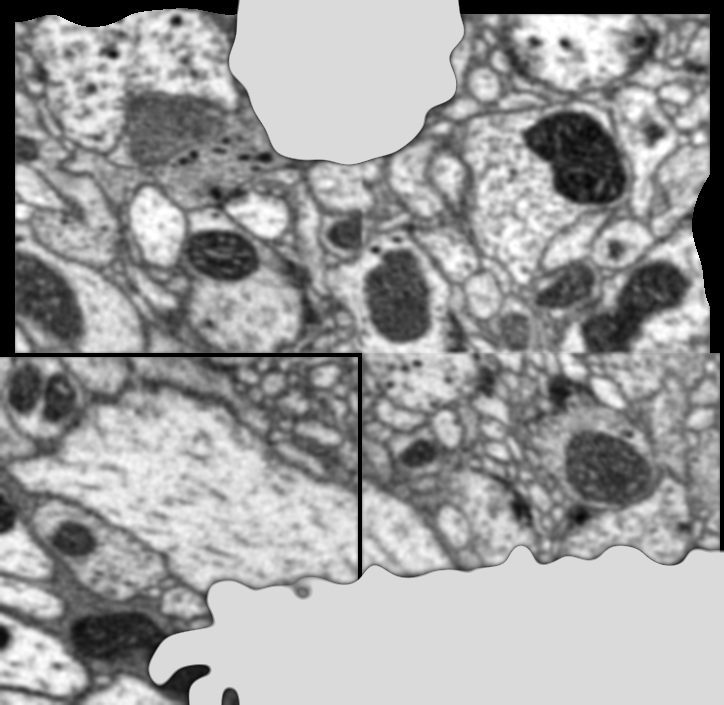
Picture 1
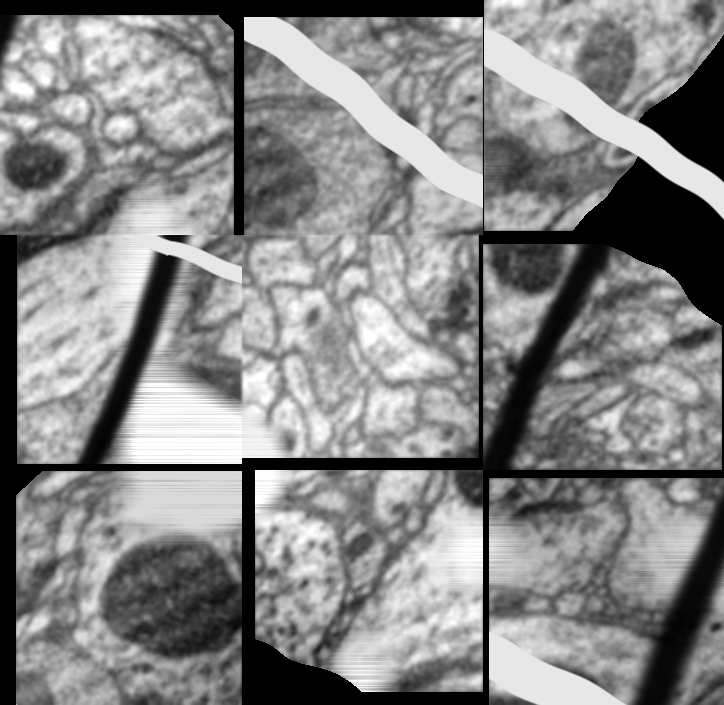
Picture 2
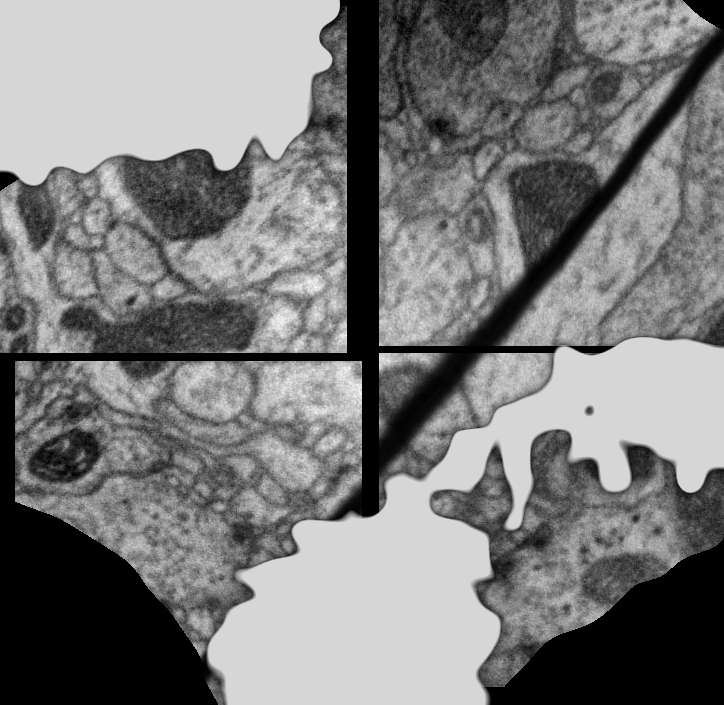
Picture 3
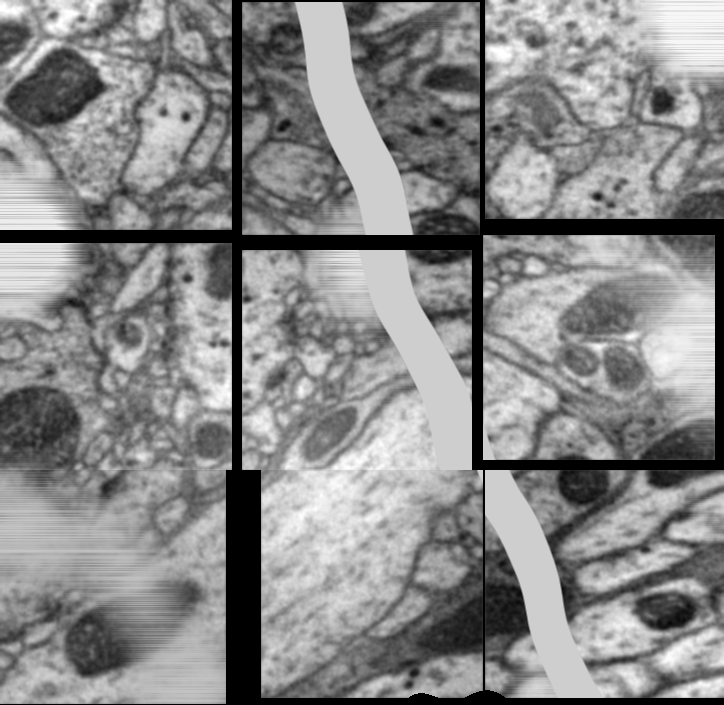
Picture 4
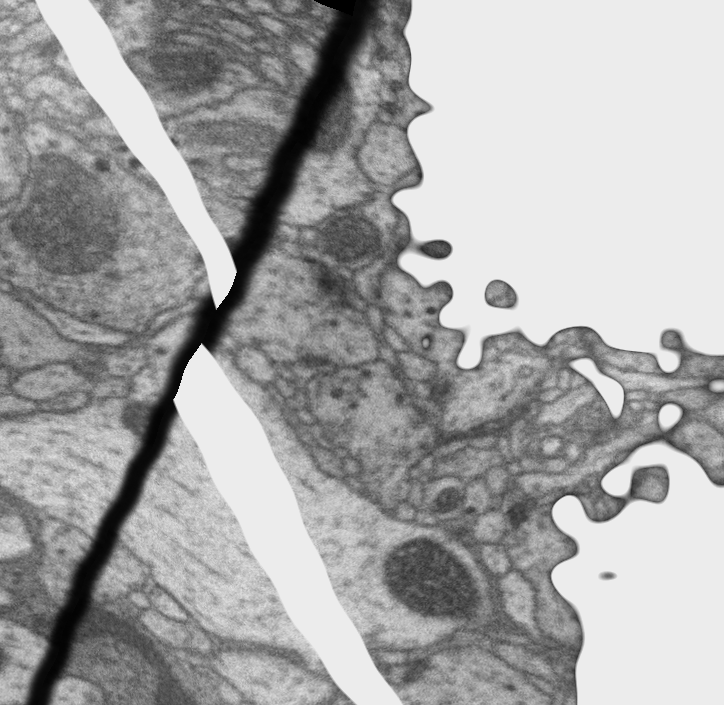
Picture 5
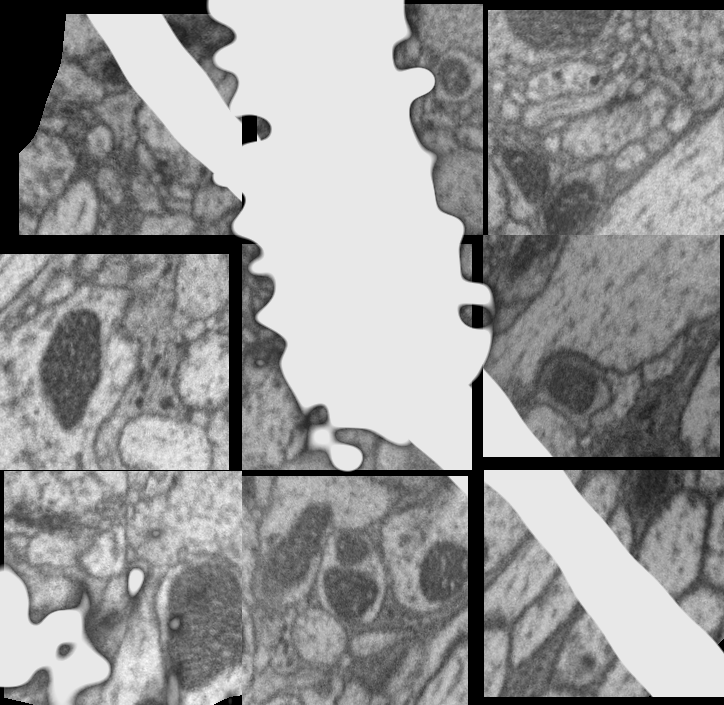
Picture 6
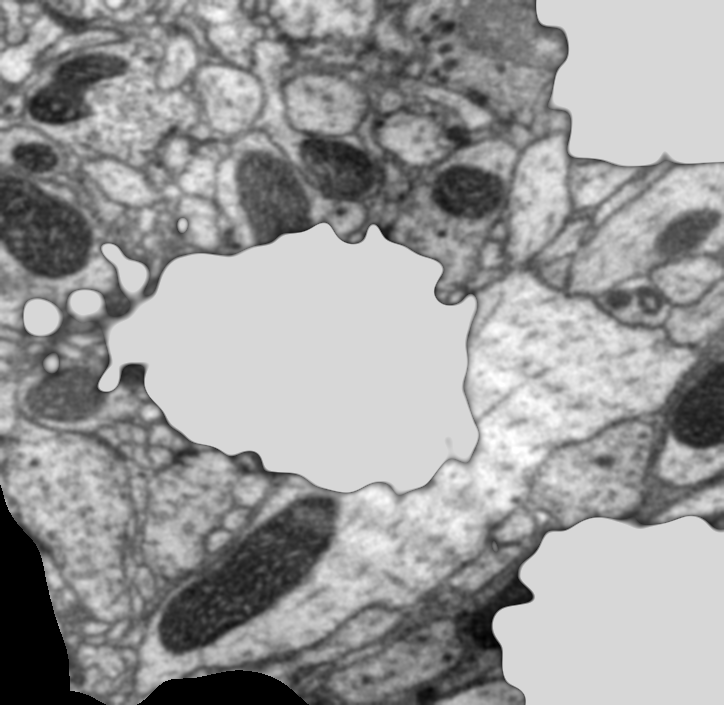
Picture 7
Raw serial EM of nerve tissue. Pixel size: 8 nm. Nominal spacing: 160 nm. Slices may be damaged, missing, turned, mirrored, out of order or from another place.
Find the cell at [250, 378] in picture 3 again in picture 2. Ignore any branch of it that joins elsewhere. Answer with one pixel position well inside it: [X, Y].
[397, 355]

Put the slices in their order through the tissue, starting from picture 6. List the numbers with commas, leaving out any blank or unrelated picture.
6, 4, 1, 7, 5, 2, 3

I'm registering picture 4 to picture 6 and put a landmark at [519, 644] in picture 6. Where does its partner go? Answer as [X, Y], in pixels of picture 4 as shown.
[654, 553]

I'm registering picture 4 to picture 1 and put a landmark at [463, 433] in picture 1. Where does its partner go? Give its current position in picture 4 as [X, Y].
[172, 434]

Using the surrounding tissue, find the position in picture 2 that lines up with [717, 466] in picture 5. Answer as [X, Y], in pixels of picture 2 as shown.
[656, 344]

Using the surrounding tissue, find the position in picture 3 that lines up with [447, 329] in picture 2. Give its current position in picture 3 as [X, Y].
[182, 449]

